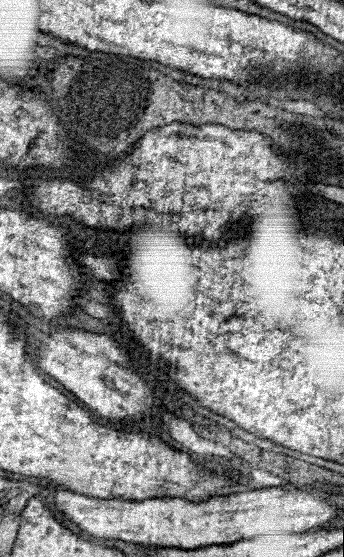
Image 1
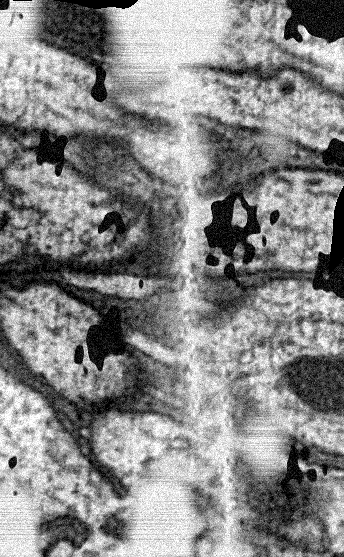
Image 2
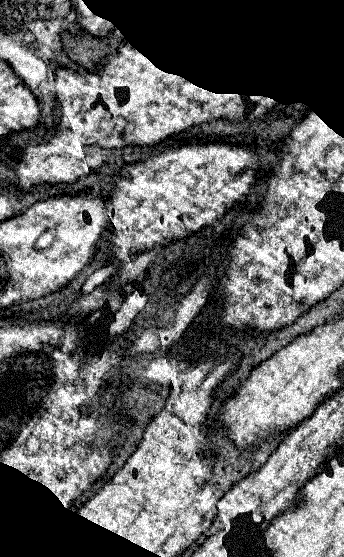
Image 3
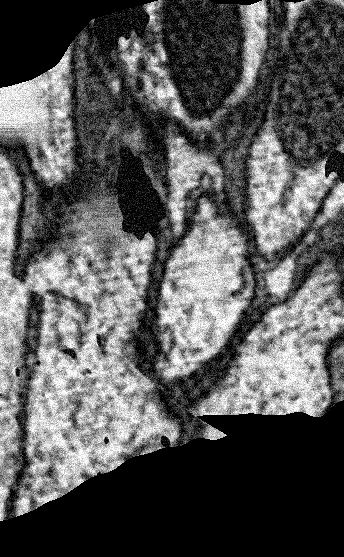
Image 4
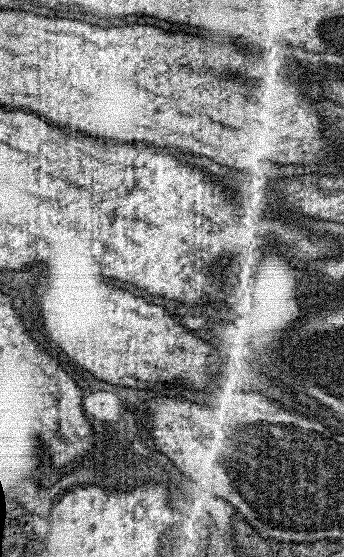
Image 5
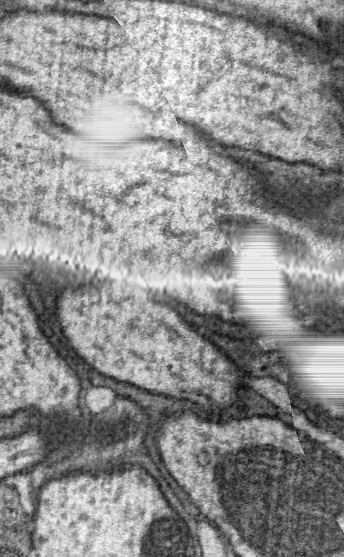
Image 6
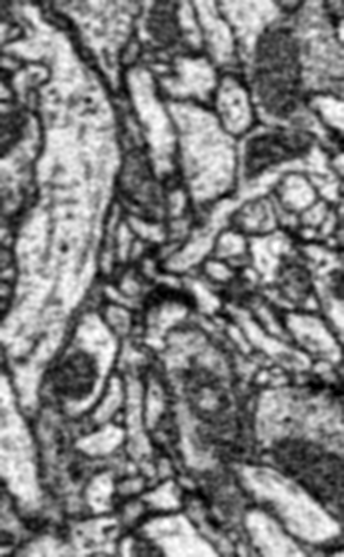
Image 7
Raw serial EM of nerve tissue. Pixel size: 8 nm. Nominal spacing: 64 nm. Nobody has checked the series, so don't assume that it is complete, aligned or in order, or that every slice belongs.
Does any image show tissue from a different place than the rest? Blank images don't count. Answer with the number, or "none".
7

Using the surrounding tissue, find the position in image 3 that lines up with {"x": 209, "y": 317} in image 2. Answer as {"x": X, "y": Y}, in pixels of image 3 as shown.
{"x": 140, "y": 347}

